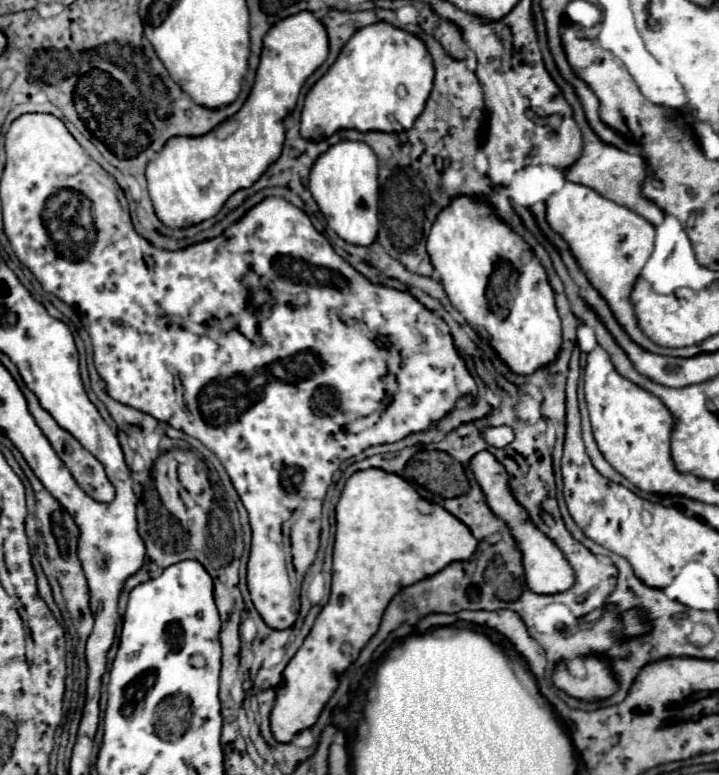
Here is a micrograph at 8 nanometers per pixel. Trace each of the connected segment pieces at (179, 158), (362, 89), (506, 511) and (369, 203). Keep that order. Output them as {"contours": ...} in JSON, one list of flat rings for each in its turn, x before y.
{"contours":[[[307,10,305,14,295,14,293,18,277,22,277,26,269,30,253,90,243,108,235,114,239,128,225,140,219,140,213,132,201,138,171,138,163,146,159,158,149,162,149,196,157,218,165,226,187,228,213,218,233,192,249,188,261,178,281,156,285,116,295,108,305,80,327,60,327,54,327,32]],[[387,22,357,30,329,72,309,90,301,112,301,136,319,142,341,128,359,132,403,132,423,112,433,88,433,60,425,44]],[[487,450,477,452,469,460,469,468,473,470,477,484,481,486,481,490,485,494,487,506,491,508,491,512,497,518,501,518,507,524,511,536,515,538,517,548,521,550,527,588,533,590,535,594,557,594,557,592,569,590,569,586,573,584,573,570,569,570,569,562,565,562,561,550,557,550,557,546,553,546,553,542,549,538,545,538,545,534,541,534,541,530,537,530,537,526,533,526,533,522,529,522,529,516,525,514,525,510,521,510,521,506,517,506,517,500,513,498,509,484,507,484,509,476,507,476,505,468,497,462,497,458]],[[341,140,321,154,311,168,309,190,319,204,327,226,337,236,355,246,369,246,375,242,379,228,377,156,365,142]]]}

